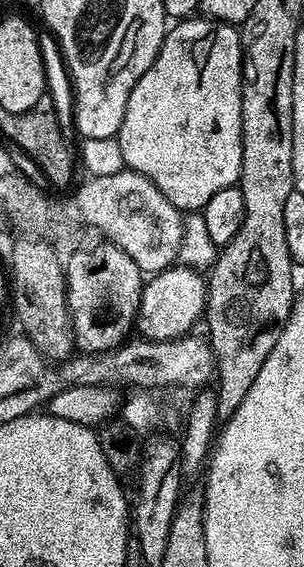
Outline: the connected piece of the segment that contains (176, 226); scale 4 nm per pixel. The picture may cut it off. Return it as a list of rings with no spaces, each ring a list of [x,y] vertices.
[[[126,169],[86,180],[75,196],[82,220],[102,231],[108,242],[123,249],[123,253],[127,253],[127,257],[131,257],[146,276],[168,271],[178,262],[186,220],[178,207],[167,201],[164,193],[146,175]]]

